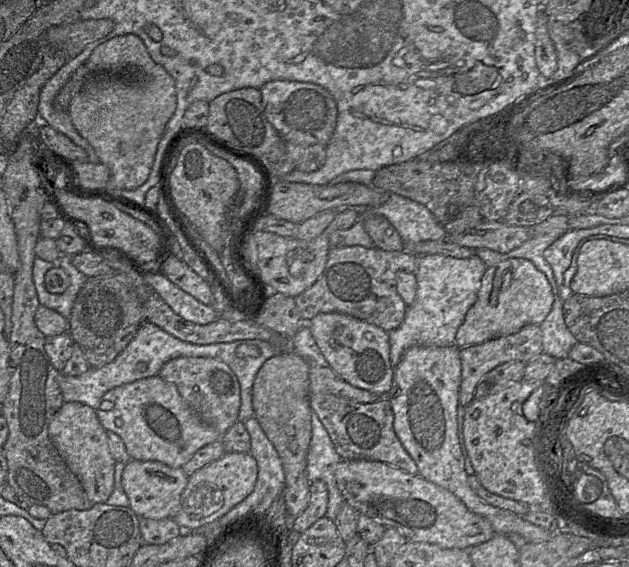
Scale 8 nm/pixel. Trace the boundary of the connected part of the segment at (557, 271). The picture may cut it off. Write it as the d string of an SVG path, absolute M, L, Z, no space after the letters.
M596 227L569 230L544 251L544 258L553 270L558 289L563 284L564 273L571 264L572 255L578 243L581 241L581 244L584 244L592 235L596 235Z

